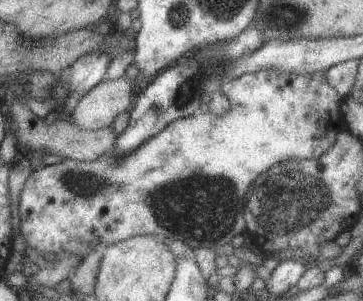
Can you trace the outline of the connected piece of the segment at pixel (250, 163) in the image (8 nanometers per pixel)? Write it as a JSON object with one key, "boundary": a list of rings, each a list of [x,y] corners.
{"boundary":[[[266,68],[258,70],[254,73],[245,73],[232,80],[223,81],[220,91],[228,102],[228,112],[222,112],[220,116],[211,114],[209,111],[201,113],[196,112],[194,115],[178,118],[164,126],[158,134],[154,134],[152,138],[148,138],[146,142],[142,142],[136,150],[124,154],[124,158],[114,158],[114,154],[102,154],[98,156],[94,162],[80,162],[72,159],[62,159],[58,164],[52,166],[38,166],[34,172],[30,173],[28,179],[24,182],[20,194],[18,194],[18,209],[20,224],[18,229],[21,233],[23,241],[28,248],[28,254],[31,257],[44,254],[58,254],[58,252],[68,252],[68,254],[76,254],[81,260],[87,256],[88,251],[102,250],[104,246],[127,240],[132,236],[147,235],[155,236],[159,240],[166,238],[167,240],[184,242],[184,245],[193,248],[218,248],[229,244],[236,235],[244,232],[245,222],[242,216],[243,197],[248,190],[248,186],[252,184],[256,178],[264,173],[264,170],[270,169],[278,162],[286,160],[302,160],[320,158],[324,152],[328,152],[334,146],[336,134],[340,131],[346,131],[347,127],[344,123],[344,116],[340,113],[340,103],[342,97],[340,94],[328,84],[328,80],[324,78],[323,72],[310,72],[310,74],[292,74],[292,72],[280,72],[274,68]]]}

